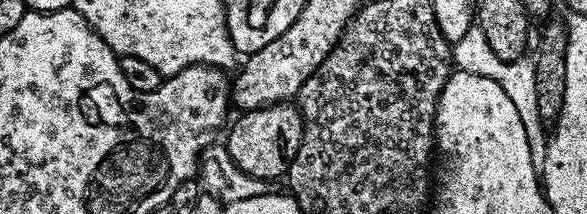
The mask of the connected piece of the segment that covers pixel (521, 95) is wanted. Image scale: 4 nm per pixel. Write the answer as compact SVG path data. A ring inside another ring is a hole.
M471 25L464 37L457 41L453 48L455 66L464 73L482 75L484 78L494 79L505 91L506 95L513 100L514 107L518 110L518 115L524 128L526 129L527 142L530 144L531 162L538 173L545 169L547 146L547 132L543 131L544 122L538 115L537 92L534 88L536 82L535 64L527 58L520 58L516 61L504 61L498 59L497 55L490 48L490 43L486 40L486 35L482 34L479 26Z

